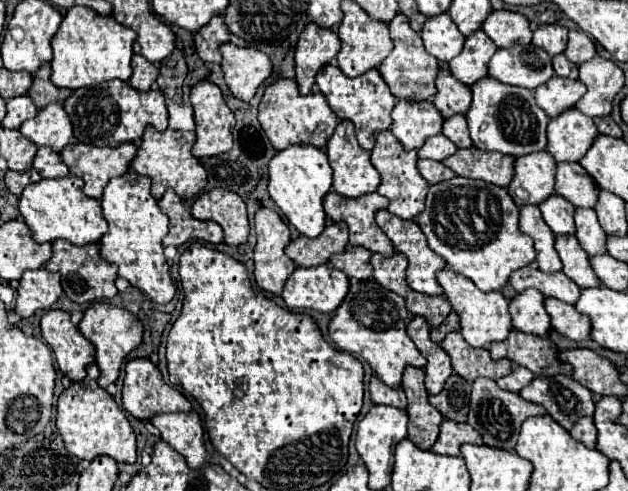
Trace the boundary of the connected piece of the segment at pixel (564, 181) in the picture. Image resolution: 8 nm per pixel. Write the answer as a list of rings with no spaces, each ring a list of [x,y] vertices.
[[[560,162],[556,170],[556,194],[576,208],[594,208],[600,188],[578,162]]]

